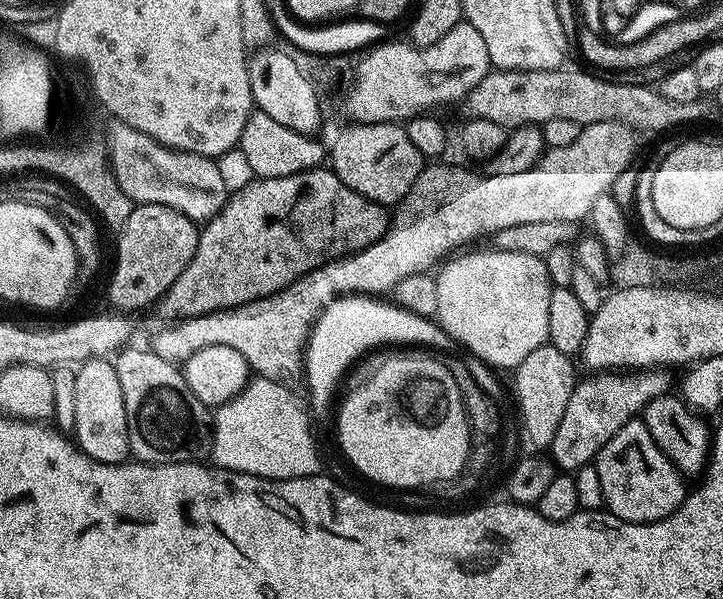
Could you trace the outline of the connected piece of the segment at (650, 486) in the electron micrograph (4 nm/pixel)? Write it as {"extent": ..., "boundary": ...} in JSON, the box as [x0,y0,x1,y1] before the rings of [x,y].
{"extent":[594,418,685,524],"boundary":[[[633,418],[602,446],[594,461],[602,481],[604,508],[631,524],[653,524],[664,520],[684,501],[685,477],[650,438],[643,419]]]}

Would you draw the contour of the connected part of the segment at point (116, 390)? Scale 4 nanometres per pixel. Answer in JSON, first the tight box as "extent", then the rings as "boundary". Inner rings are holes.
{"extent":[74,359,130,464],"boundary":[[[88,359],[75,369],[74,378],[74,422],[75,443],[81,452],[98,462],[123,464],[130,456],[130,434],[126,422],[126,402],[122,402],[122,386],[118,383],[118,370],[111,359]]]}

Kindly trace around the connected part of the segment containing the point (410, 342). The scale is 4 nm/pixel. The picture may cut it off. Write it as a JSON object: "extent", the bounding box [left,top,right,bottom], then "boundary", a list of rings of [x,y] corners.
{"extent":[306,294,450,376],"boundary":[[[363,294],[337,296],[332,303],[324,306],[324,313],[317,318],[316,325],[312,328],[306,352],[309,357],[317,356],[317,360],[307,361],[307,371],[311,375],[313,372],[316,376],[324,376],[327,372],[335,373],[339,364],[351,369],[359,352],[376,348],[379,344],[436,350],[432,348],[444,348],[450,344],[450,337],[435,319],[414,314],[391,299]]]}

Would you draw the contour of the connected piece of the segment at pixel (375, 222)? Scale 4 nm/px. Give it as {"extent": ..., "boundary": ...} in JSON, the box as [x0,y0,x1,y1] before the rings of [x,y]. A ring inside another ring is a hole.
{"extent":[158,166,390,322],"boundary":[[[321,166],[311,168],[305,172],[298,174],[290,174],[286,178],[266,178],[265,180],[254,178],[242,190],[231,193],[224,208],[217,216],[213,216],[200,228],[200,241],[194,250],[194,258],[182,270],[182,274],[178,274],[178,278],[164,293],[159,301],[158,309],[165,316],[165,321],[179,322],[189,320],[195,316],[202,314],[210,314],[211,312],[220,312],[223,308],[237,308],[240,304],[248,304],[252,300],[261,300],[270,294],[274,294],[278,290],[282,290],[286,286],[290,286],[298,278],[302,278],[306,274],[310,274],[310,270],[318,270],[323,264],[329,264],[332,260],[341,260],[343,256],[352,256],[355,252],[361,252],[366,246],[370,246],[374,242],[378,242],[378,238],[382,238],[388,232],[390,223],[390,212],[385,205],[375,204],[373,200],[362,198],[362,194],[358,194],[354,190],[350,190],[350,186],[346,186],[336,177],[335,172],[327,167]]]}

